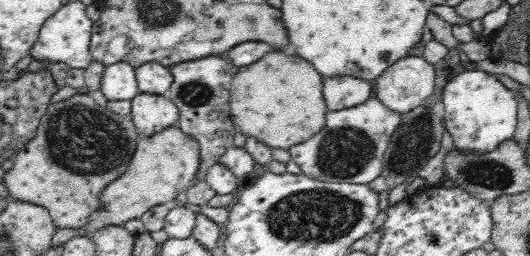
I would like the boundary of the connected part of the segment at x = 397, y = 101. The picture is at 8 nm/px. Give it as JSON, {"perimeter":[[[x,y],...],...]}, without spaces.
{"perimeter":[[[407,56],[397,63],[393,63],[379,79],[375,85],[376,98],[389,109],[403,115],[409,113],[411,109],[419,107],[431,93],[435,83],[434,65],[430,65],[421,56]]]}

